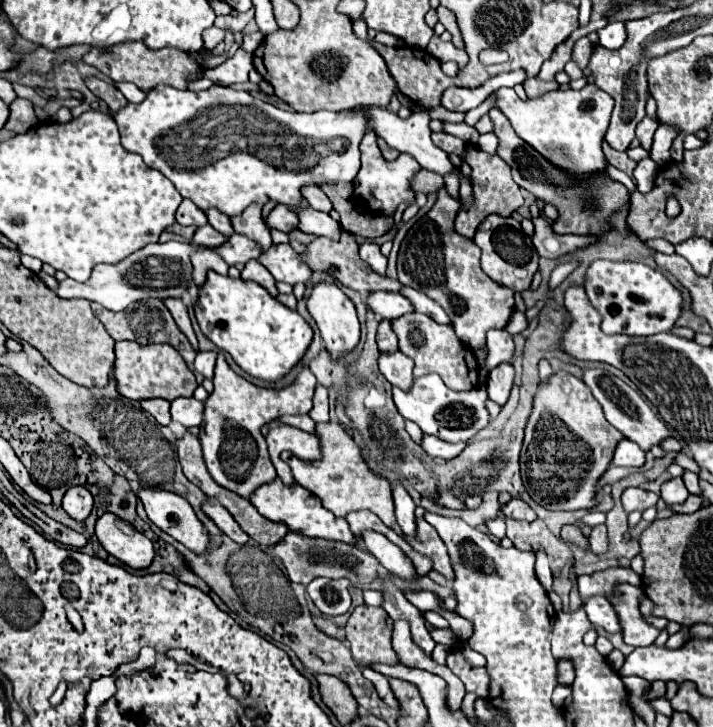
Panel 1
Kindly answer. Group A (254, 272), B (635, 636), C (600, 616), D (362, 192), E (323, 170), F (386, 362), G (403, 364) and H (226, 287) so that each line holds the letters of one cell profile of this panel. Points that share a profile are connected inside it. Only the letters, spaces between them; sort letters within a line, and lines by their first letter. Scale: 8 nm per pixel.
A
B
C
D
E
F G
H

